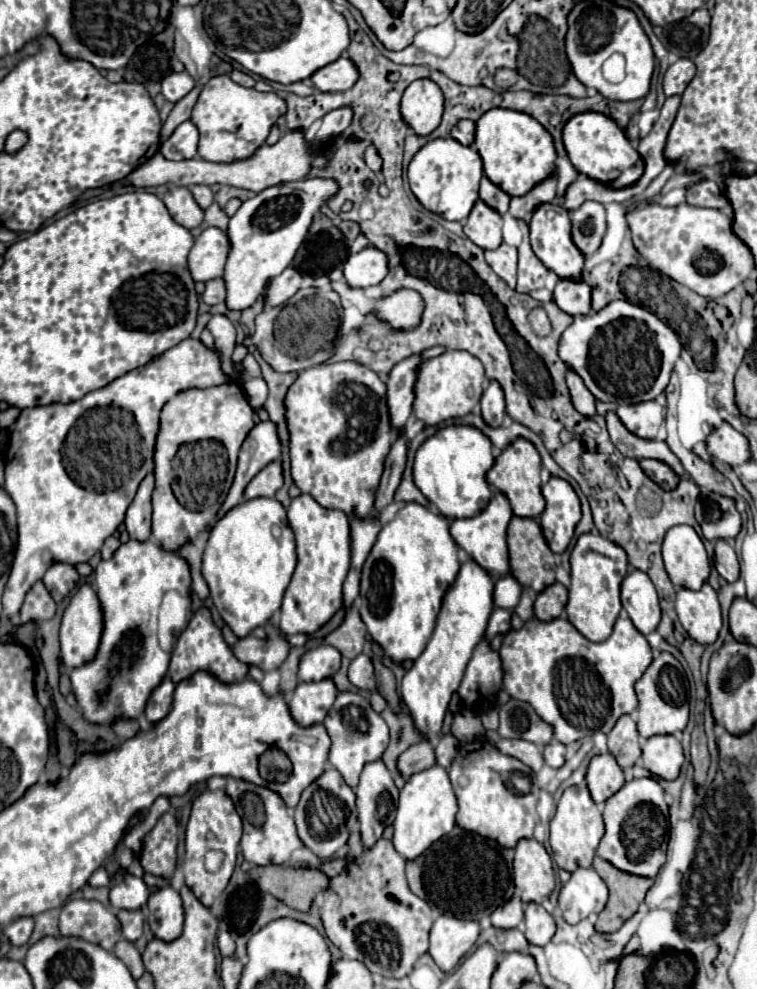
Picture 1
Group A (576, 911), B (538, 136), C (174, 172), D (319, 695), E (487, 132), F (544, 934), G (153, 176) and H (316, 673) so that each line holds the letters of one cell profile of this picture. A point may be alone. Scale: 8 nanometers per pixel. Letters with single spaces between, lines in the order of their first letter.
A
B E
C G
D
F
H

